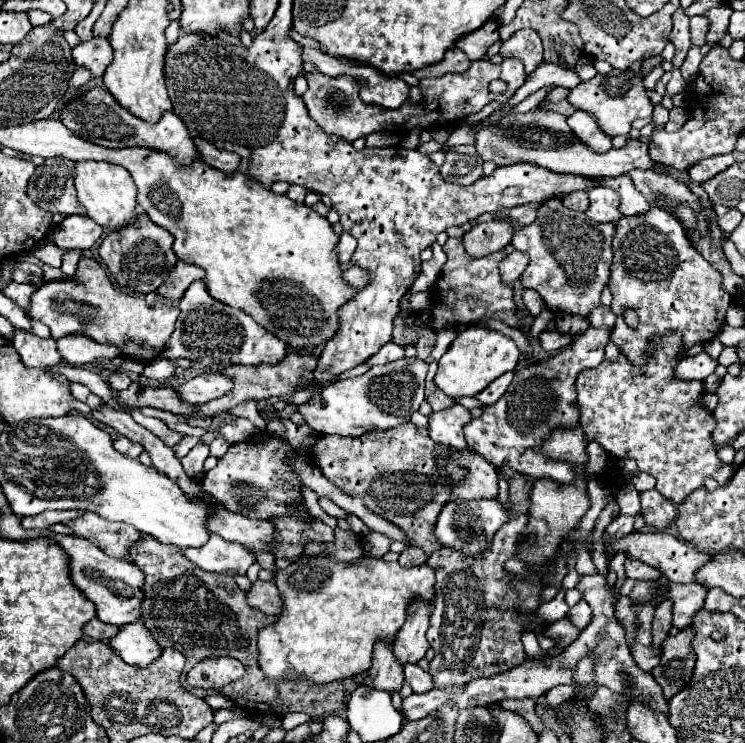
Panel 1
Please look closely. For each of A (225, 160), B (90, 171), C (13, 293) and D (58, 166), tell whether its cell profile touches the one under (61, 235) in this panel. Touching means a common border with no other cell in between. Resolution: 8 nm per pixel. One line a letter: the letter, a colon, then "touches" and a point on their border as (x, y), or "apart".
A: apart
B: touches (94, 220)
C: apart
D: touches (74, 214)

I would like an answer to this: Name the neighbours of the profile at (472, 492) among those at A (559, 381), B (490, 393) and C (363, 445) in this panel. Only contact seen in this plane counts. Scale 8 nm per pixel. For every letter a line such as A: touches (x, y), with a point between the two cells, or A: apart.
A: touches (483, 458)
B: apart
C: touches (461, 480)

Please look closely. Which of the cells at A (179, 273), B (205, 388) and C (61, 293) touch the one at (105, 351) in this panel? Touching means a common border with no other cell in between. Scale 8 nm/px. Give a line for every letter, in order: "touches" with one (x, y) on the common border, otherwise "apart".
A: apart
B: apart
C: touches (94, 340)

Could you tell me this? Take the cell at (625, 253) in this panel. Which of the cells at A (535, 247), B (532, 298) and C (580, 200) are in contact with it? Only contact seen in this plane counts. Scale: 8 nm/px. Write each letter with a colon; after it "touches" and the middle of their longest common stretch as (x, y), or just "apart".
A: touches (612, 253)
B: apart
C: apart

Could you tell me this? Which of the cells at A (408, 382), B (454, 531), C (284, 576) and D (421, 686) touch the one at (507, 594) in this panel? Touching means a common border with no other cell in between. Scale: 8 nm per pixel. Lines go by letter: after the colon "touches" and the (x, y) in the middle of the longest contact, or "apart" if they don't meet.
A: apart
B: touches (487, 546)
C: touches (435, 581)
D: touches (432, 678)

